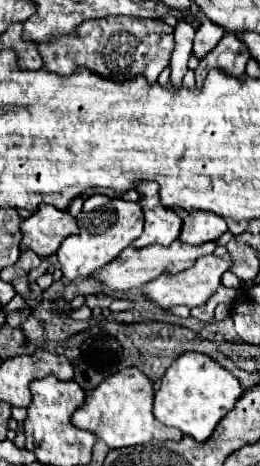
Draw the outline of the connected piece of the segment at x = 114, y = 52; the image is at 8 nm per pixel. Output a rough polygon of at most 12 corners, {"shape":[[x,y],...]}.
{"shape":[[107,17],[37,43],[47,71],[155,83],[173,53],[161,19]]}

